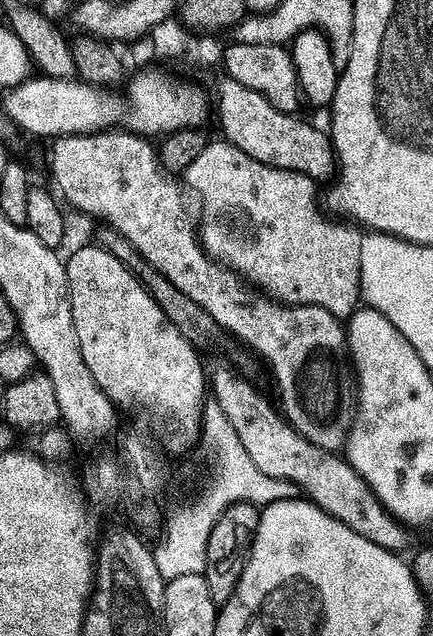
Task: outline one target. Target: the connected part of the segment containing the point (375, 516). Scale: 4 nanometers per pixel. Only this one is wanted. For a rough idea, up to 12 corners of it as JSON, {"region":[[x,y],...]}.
{"region":[[227,363],[207,382],[260,472],[401,552],[406,527]]}

